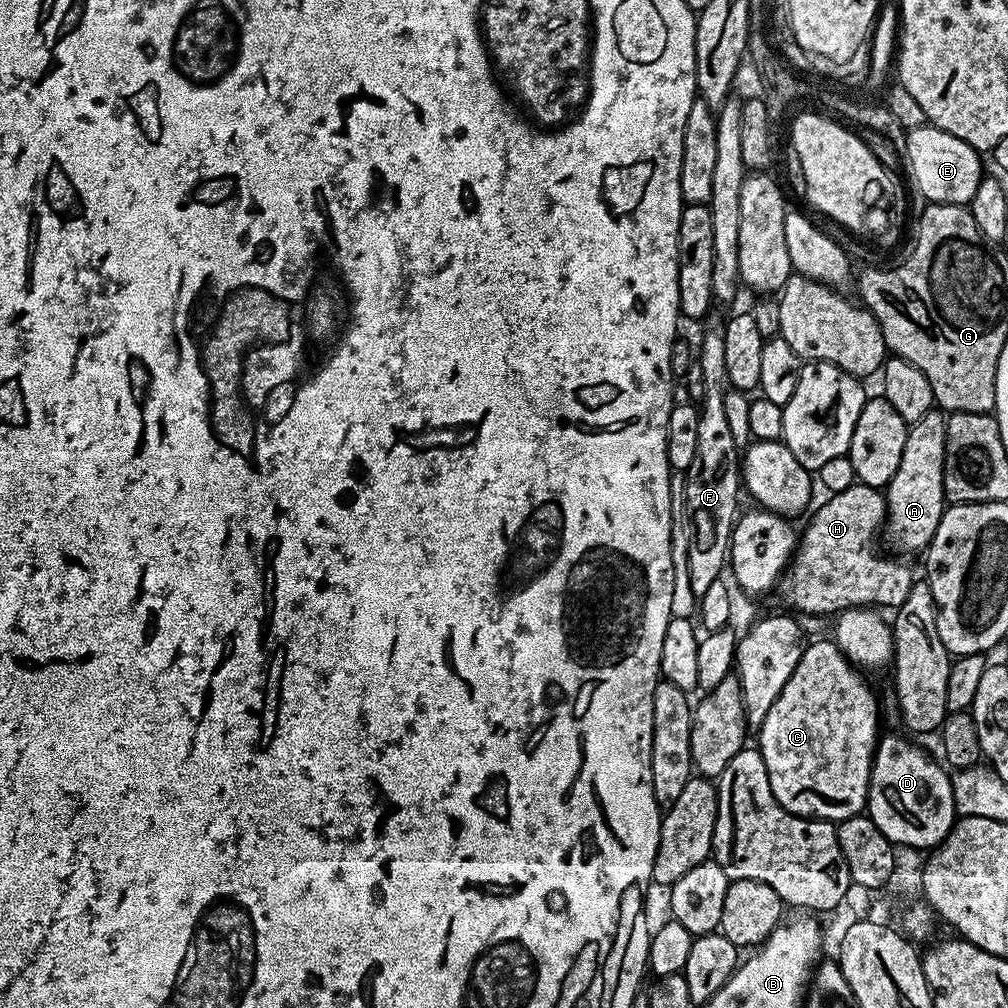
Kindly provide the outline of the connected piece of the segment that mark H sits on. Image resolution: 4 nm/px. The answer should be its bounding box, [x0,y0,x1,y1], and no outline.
[782,482,914,616]

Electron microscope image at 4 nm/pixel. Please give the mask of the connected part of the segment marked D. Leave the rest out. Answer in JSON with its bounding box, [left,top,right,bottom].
[866,734,958,850]

